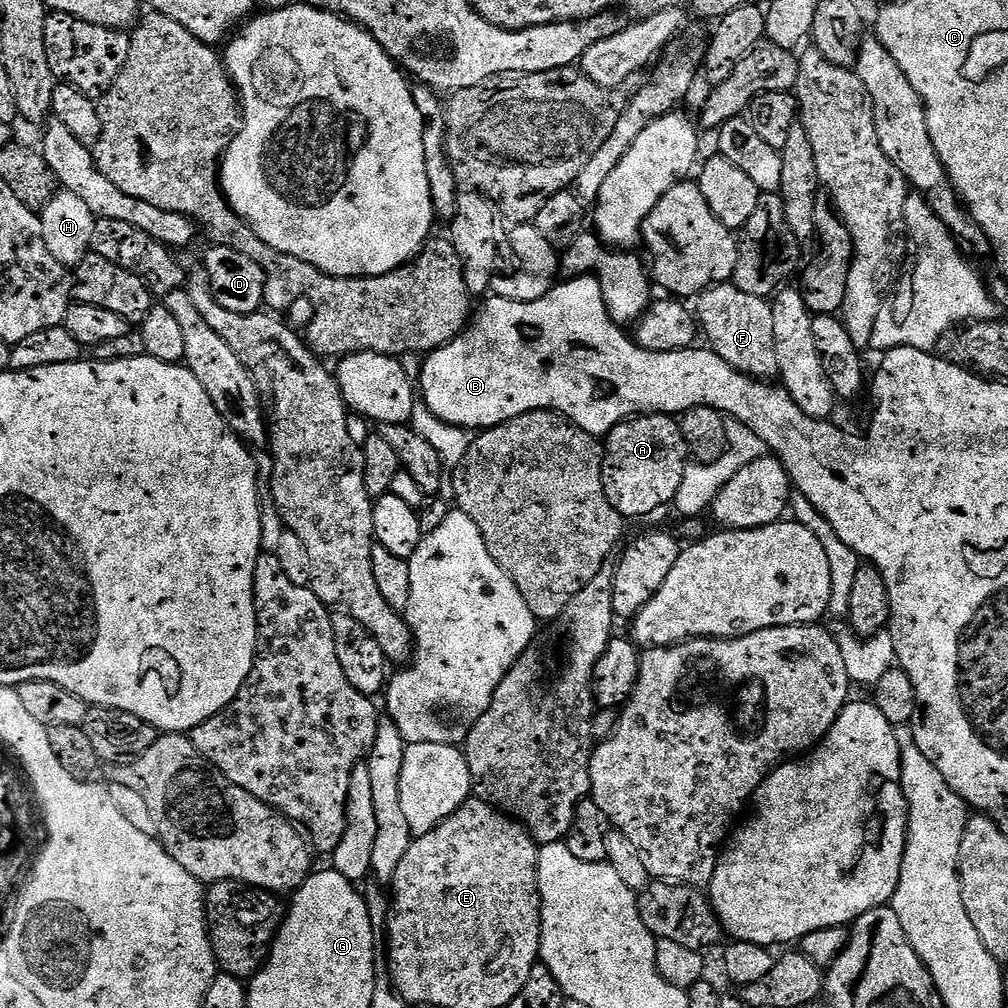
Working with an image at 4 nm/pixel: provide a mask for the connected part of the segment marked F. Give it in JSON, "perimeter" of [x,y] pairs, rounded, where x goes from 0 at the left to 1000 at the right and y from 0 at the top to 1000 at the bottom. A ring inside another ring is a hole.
{"perimeter":[[[729,281],[708,282],[695,290],[688,309],[693,324],[702,332],[701,340],[724,363],[741,373],[766,375],[773,370],[772,347],[768,339],[768,312],[765,301],[757,294],[736,292]]]}

